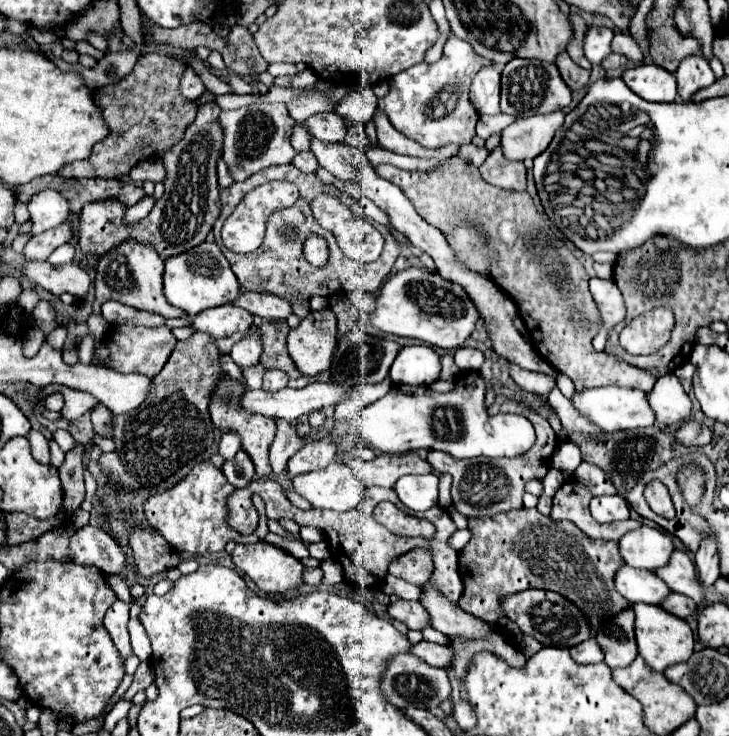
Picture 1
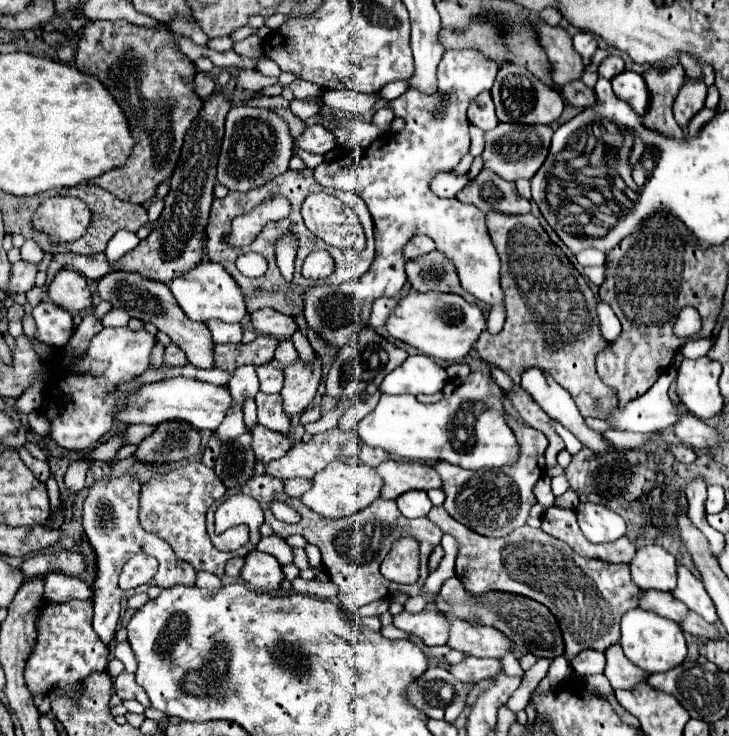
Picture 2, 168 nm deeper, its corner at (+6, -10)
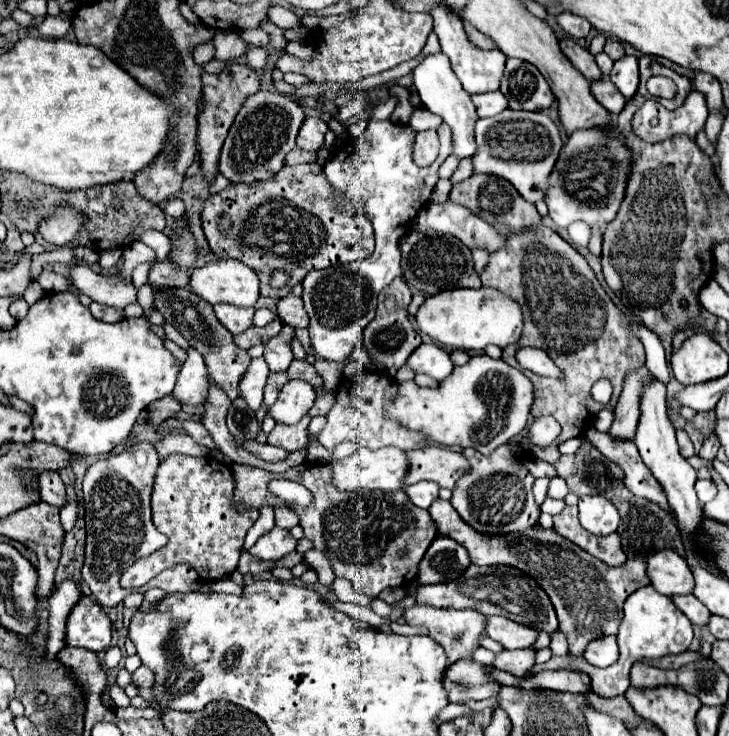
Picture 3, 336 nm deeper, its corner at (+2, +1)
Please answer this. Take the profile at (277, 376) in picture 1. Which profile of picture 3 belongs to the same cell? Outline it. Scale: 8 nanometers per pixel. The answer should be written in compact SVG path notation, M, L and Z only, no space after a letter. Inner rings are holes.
M284 327L276 337L272 337L266 345L264 359L272 373L284 373L290 367L290 361L294 359L290 347L284 343L284 339L290 339L294 335L292 327Z

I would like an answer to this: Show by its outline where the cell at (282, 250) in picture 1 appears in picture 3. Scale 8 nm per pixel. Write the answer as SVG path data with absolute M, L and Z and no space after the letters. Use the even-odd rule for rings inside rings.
M304 163L304 165L284 165L272 179L254 181L254 183L230 183L224 191L210 195L202 209L202 227L210 249L218 257L234 257L254 269L260 277L260 293L262 297L282 299L288 295L292 285L298 285L304 275L312 269L326 269L332 265L352 263L364 257L370 257L374 251L374 231L368 217L362 213L344 215L338 211L338 199L334 187L328 183L324 169L320 163ZM284 269L290 273L290 281L284 289L274 291L270 287L270 271Z

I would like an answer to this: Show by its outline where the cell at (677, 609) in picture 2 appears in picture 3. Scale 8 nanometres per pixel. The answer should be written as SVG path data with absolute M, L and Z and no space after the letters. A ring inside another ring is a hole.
M676 595L672 597L676 607L694 623L694 625L706 625L708 623L708 609L694 597L694 595Z

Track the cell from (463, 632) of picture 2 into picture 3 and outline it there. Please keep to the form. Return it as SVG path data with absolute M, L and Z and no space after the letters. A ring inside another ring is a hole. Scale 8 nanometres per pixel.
M486 617L486 633L490 639L498 641L504 649L524 649L530 647L538 633L524 625L516 625L504 617Z

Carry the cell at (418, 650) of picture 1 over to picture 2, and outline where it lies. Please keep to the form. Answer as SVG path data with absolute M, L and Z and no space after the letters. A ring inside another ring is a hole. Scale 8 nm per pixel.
M466 656L464 662L452 666L450 670L458 680L462 682L470 682L476 684L484 678L496 676L496 672L502 672L502 664L496 658L474 658L474 656Z

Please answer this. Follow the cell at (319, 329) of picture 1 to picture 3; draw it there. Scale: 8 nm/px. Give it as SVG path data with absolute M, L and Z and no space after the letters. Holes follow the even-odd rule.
M290 379L282 391L278 401L268 409L268 413L280 423L298 423L314 403L314 387L304 379Z

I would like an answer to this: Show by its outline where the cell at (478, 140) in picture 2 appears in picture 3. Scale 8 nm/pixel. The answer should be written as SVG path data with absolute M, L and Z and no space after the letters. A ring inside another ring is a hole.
M442 51L434 53L434 55L428 55L418 67L414 67L412 79L414 79L414 87L416 87L416 91L418 91L424 107L430 109L432 113L440 115L452 127L452 133L454 133L454 155L460 157L460 159L474 155L476 153L474 125L478 121L476 107L474 107L472 99L470 99L470 93L466 93L462 89L460 81L456 79L454 71L450 69L448 57Z

